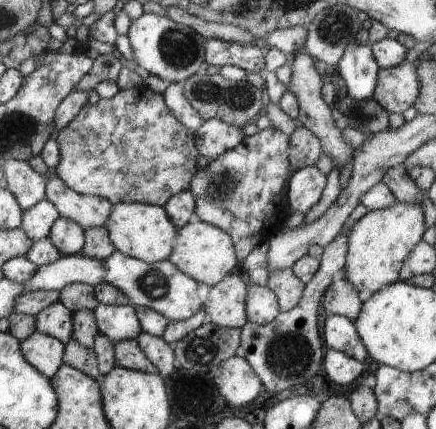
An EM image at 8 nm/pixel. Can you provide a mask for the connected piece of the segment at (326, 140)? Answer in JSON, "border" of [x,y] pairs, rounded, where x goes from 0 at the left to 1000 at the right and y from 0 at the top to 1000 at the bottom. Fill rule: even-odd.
{"border":[[[697,110],[681,117],[681,124],[672,131],[674,145],[670,154],[667,189],[658,200],[658,210],[670,214],[679,224],[686,247],[683,284],[693,294],[702,296],[716,312],[722,312],[736,331],[741,357],[757,364],[766,380],[778,382],[778,403],[784,389],[807,373],[812,382],[814,350],[800,333],[784,322],[784,303],[771,294],[766,275],[761,275],[761,245],[748,242],[734,221],[734,207],[739,205],[739,177],[729,170],[725,154],[720,152],[722,138],[713,124],[704,124]]]}

